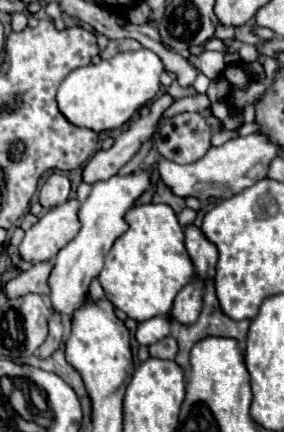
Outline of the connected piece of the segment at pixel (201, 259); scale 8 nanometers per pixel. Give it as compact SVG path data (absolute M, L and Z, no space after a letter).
M192 224L186 228L184 234L186 234L186 250L196 268L196 278L202 282L212 280L216 274L216 262L218 262L216 246L212 242L208 242L202 236L200 228L196 228Z

